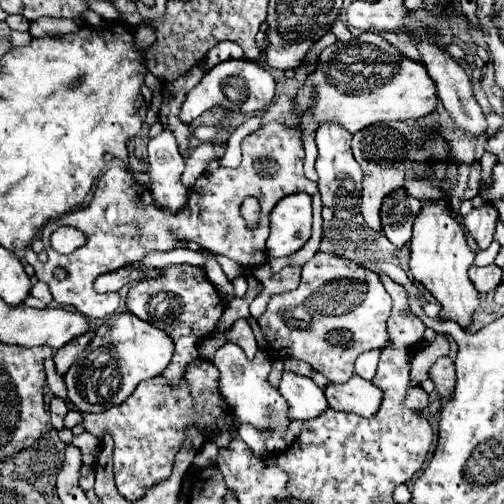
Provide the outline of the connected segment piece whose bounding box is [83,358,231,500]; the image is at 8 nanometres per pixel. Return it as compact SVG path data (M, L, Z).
M199 358L187 368L187 386L179 386L179 390L171 390L171 386L157 376L139 382L135 392L123 404L99 414L83 414L83 426L87 432L97 438L101 438L105 432L113 434L115 482L123 496L129 500L141 498L147 488L171 474L173 458L185 438L185 428L191 424L199 426L203 432L213 432L209 428L215 428L215 442L219 448L227 446L231 436L229 426L223 424L223 418L229 414L229 410L215 386L215 378L219 378L215 366L211 366L209 360Z

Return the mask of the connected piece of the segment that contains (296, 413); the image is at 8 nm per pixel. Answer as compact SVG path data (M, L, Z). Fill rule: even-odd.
M283 370L279 392L289 404L291 420L309 420L329 408L323 390L311 378L295 374L291 370Z

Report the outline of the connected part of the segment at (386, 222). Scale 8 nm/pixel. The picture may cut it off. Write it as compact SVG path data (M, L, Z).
M397 188L383 198L381 224L385 236L395 246L403 246L411 240L411 226L419 210L421 202L413 196L407 196L405 188Z

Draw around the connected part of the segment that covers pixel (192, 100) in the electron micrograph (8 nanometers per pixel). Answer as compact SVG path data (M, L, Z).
M245 58L225 60L225 62L217 64L213 70L209 70L203 76L203 80L187 94L187 100L183 102L183 108L181 108L181 120L191 124L197 116L201 116L205 110L209 110L213 106L225 106L239 114L259 112L267 104L271 104L273 96L275 96L275 80L269 74L269 70L265 70L263 66L257 66L257 62L253 62L253 60L245 60Z

